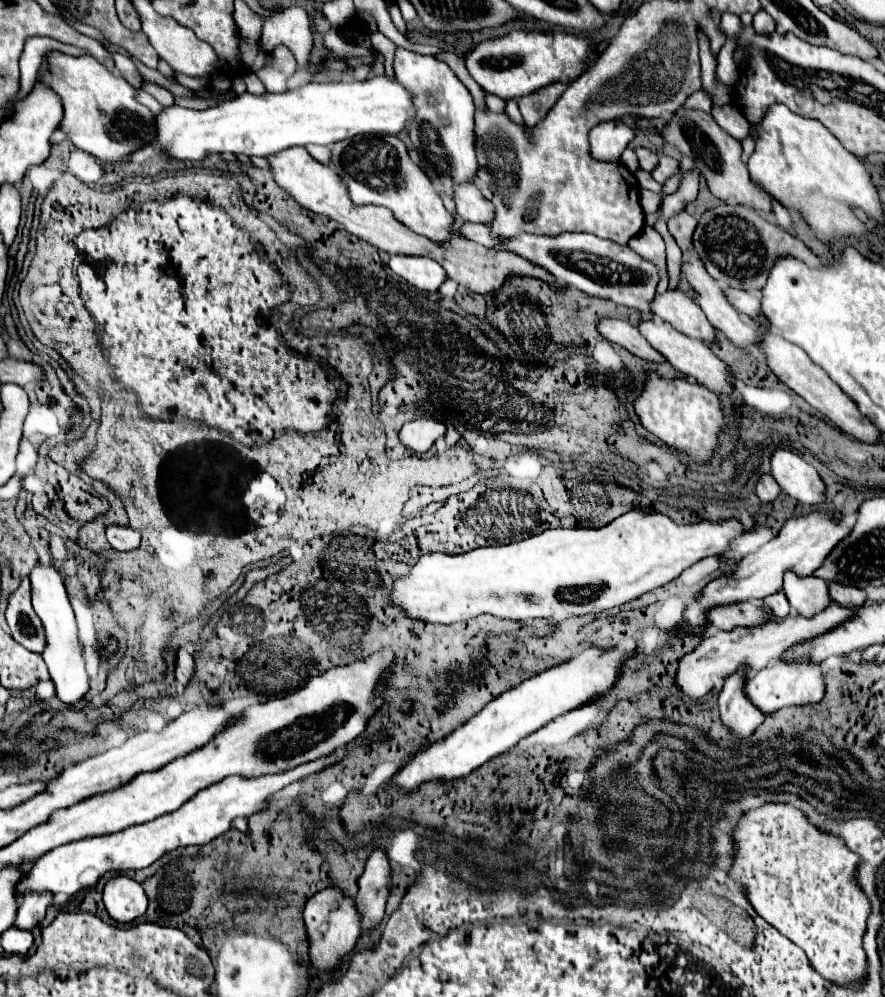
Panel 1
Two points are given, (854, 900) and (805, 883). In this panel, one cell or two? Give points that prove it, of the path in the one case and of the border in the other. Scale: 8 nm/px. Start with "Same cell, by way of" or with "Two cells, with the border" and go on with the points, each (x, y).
Same cell, by way of (856, 902), (840, 915)

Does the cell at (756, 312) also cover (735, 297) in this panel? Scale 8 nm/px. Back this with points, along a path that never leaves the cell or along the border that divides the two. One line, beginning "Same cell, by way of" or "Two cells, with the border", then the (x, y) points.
Same cell, by way of (745, 302)

